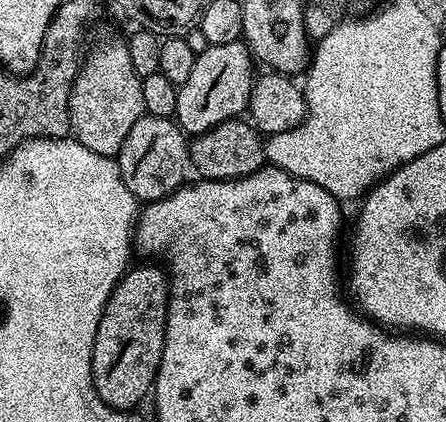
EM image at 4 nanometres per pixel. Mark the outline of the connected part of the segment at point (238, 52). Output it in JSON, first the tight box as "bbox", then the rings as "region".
{"bbox":[175,40,255,135],"region":[[[244,40],[235,43],[208,45],[206,50],[197,55],[195,68],[187,83],[177,91],[177,112],[175,120],[186,134],[196,135],[214,129],[219,123],[240,118],[246,112],[255,80],[255,58],[249,52]]]}

